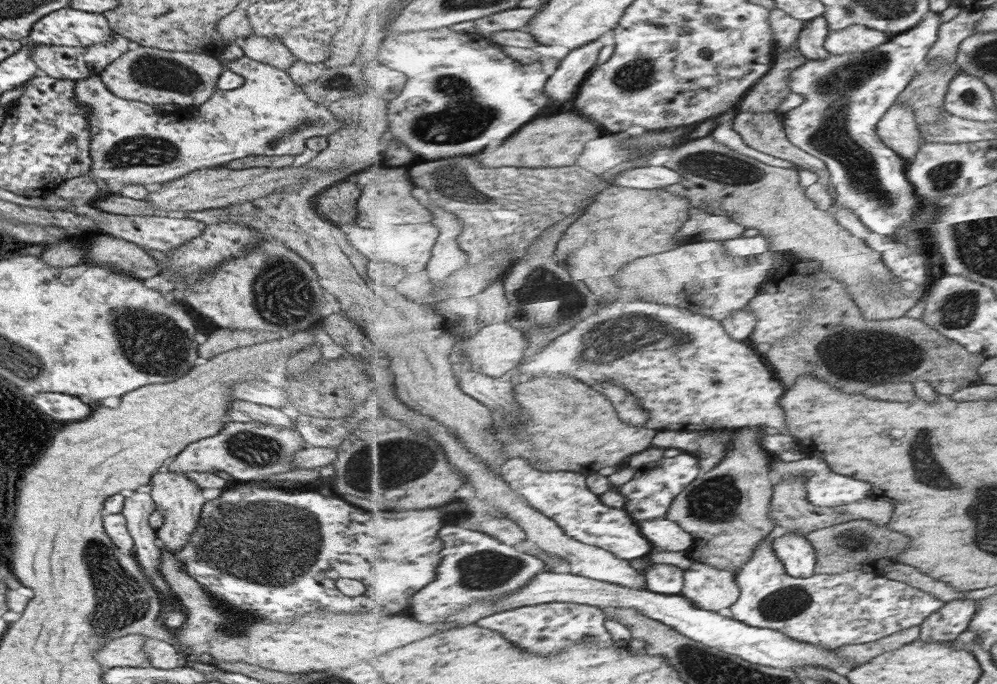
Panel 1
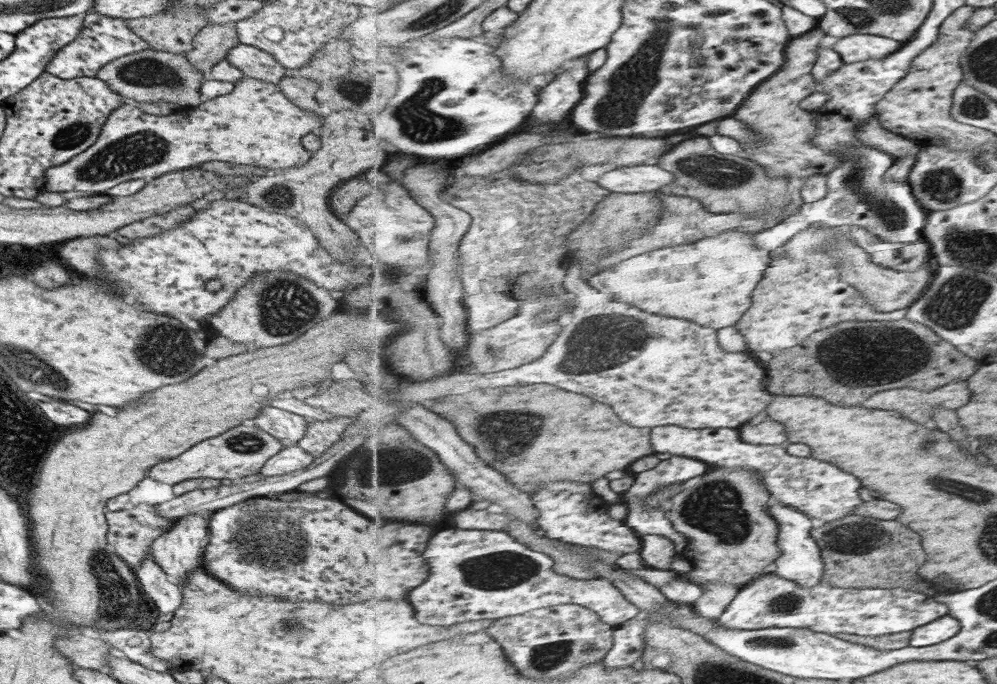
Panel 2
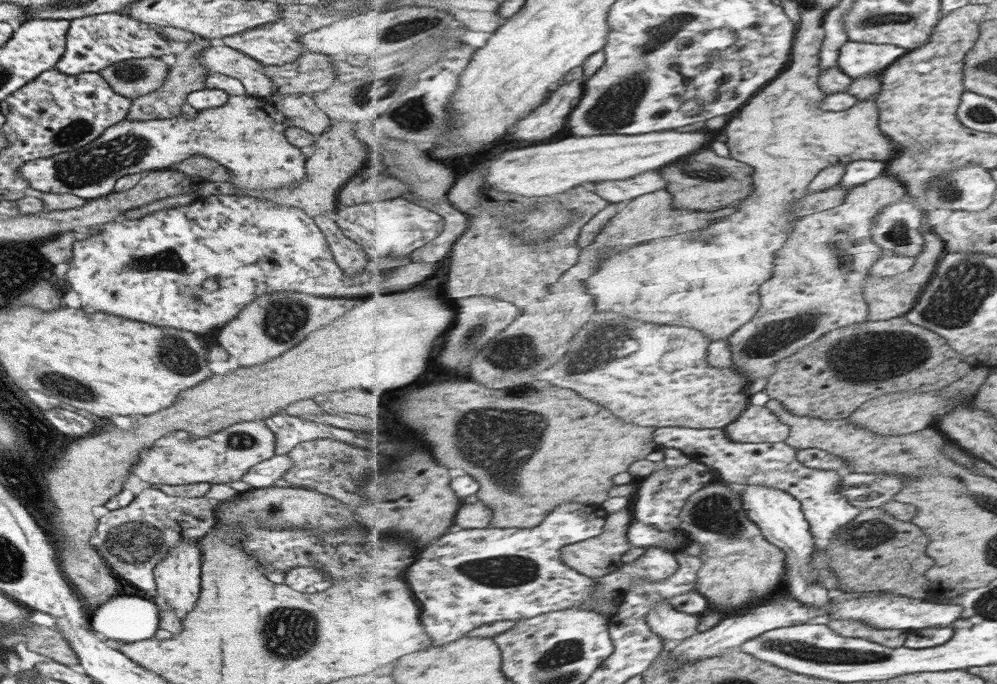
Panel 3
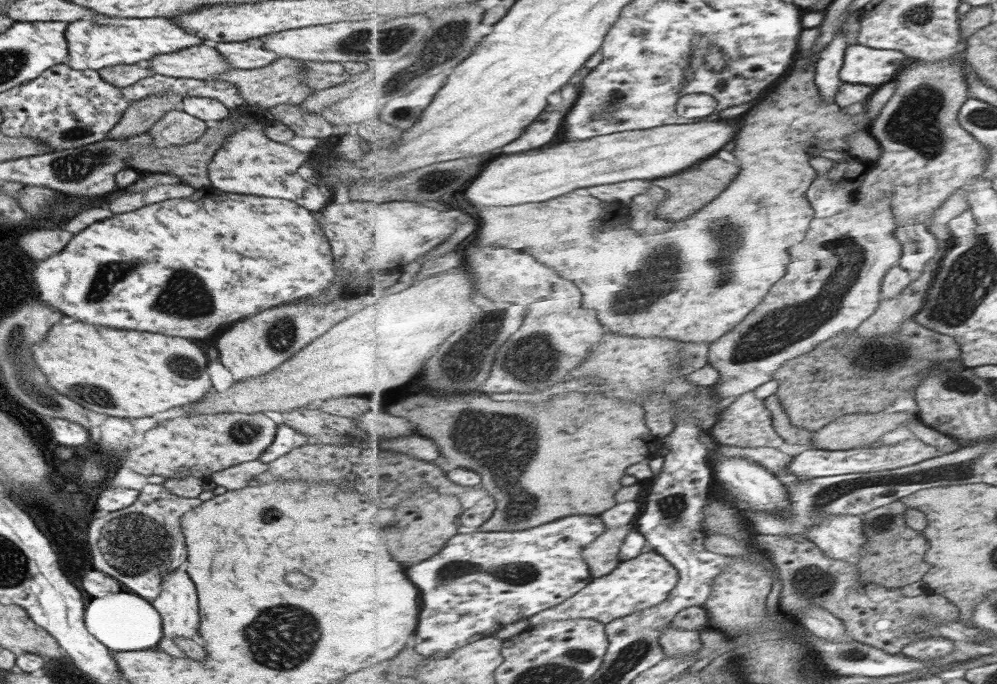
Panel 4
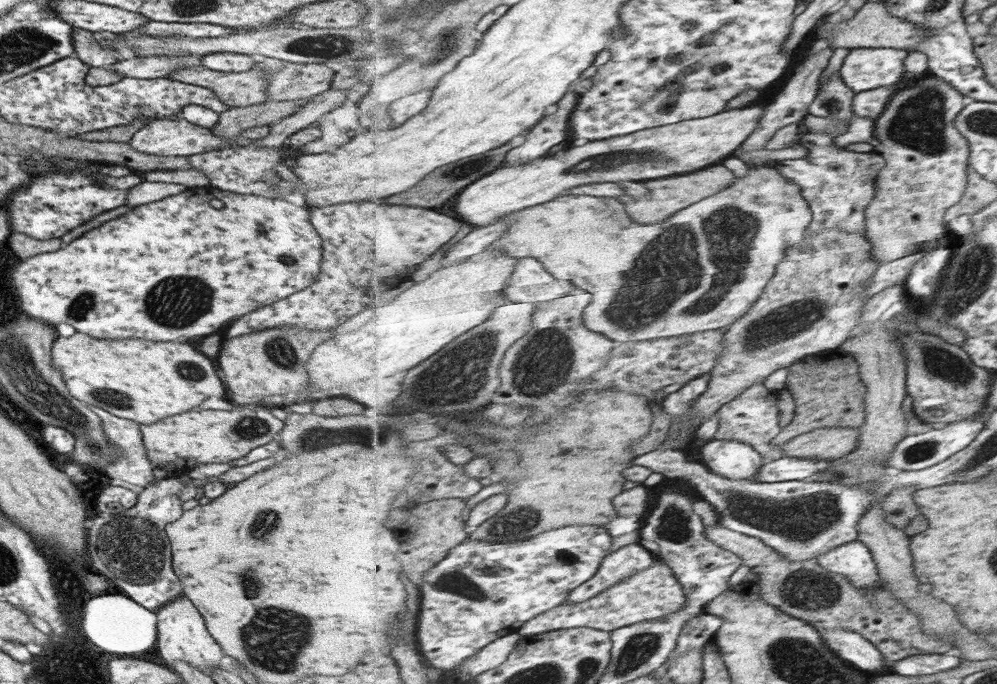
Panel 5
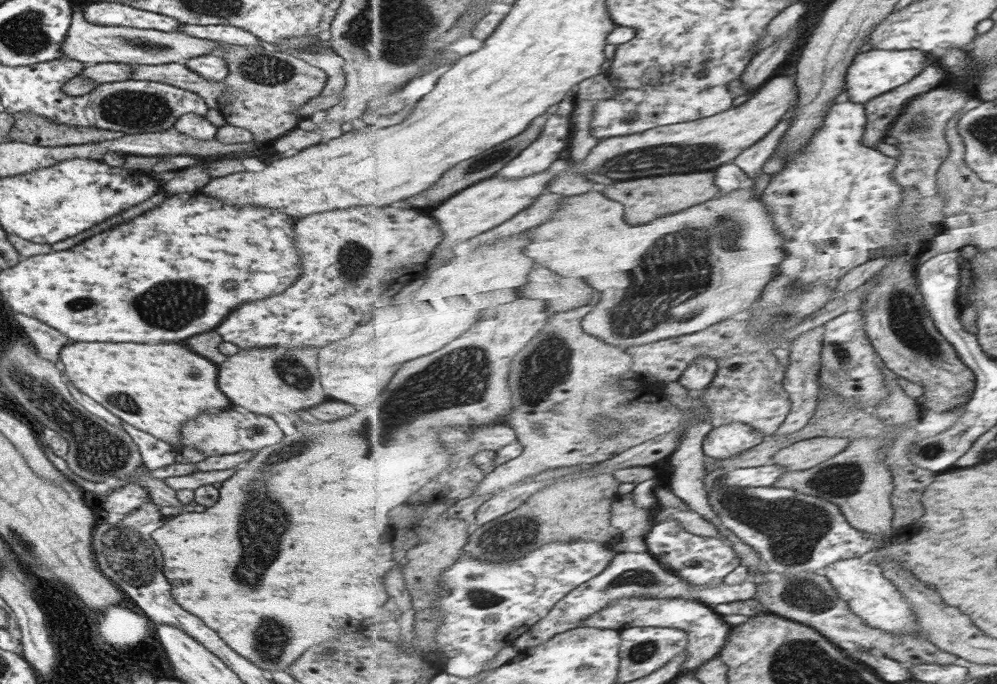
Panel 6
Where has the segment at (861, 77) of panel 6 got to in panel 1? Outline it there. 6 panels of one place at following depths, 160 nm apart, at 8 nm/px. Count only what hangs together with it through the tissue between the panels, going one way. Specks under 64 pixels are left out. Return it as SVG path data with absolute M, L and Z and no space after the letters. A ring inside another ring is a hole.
M858 24L843 30L830 31L830 35L826 38L826 47L833 55L869 52L881 47L890 39L891 36L886 32Z

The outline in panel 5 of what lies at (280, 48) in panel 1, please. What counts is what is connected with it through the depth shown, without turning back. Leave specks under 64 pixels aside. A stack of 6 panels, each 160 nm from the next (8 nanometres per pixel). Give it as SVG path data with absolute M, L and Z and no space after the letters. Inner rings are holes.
M199 55L132 57L113 63L113 72L119 74L121 78L166 78L167 75L177 71L177 68L199 65L200 60Z

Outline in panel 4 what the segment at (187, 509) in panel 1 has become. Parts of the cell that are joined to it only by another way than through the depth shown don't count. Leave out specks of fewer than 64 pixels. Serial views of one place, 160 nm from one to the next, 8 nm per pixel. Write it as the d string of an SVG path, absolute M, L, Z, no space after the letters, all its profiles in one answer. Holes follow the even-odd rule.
M184 567L162 576L159 594L150 603L160 616L162 636L172 638L173 642L176 636L199 642L197 596Z

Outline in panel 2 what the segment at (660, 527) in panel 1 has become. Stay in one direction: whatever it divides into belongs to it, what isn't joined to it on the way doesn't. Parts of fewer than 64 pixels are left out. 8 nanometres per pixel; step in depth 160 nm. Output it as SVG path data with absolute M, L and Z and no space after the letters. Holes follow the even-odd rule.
M646 534L641 536L642 562L649 568L667 570L677 552L677 543L663 535Z

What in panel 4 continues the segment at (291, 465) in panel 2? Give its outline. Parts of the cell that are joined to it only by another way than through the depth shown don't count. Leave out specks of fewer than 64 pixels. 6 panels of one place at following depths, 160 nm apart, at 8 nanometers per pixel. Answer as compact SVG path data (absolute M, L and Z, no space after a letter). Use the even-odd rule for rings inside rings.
M257 459L214 472L207 480L213 481L216 486L223 486L227 491L233 491L247 486L254 476L265 470L267 470L267 463Z

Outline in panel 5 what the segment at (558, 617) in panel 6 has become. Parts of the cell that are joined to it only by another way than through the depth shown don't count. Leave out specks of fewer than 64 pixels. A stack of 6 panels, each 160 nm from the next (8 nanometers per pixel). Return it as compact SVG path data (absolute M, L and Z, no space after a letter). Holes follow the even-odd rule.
M639 543L628 544L617 552L611 553L606 556L606 560L599 567L594 578L579 588L575 588L571 592L570 598L564 603L580 603L591 600L598 594L633 576L637 571L649 568L656 561L656 557L651 554Z

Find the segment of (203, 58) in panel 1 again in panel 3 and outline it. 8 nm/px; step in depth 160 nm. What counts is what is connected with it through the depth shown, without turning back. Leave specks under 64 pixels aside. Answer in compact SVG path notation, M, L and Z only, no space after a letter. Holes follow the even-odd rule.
M157 57L110 64L98 73L113 92L135 99L161 88L169 66Z

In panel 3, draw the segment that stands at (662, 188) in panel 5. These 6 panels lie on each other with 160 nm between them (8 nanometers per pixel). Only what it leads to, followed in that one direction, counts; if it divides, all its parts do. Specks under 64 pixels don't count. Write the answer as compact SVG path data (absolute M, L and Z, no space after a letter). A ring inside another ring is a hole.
M703 148L687 156L687 160L679 160L679 164L671 164L671 168L663 168L667 172L671 184L669 190L675 190L675 208L687 208L691 202L691 210L721 210L725 206L733 206L747 200L756 190L753 184L753 168L733 158L721 158L711 148Z

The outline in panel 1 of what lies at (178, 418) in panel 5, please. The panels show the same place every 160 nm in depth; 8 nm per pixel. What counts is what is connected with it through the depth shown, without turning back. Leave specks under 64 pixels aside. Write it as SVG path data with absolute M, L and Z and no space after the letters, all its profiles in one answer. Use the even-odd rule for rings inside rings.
M226 421L218 433L189 443L168 464L169 472L226 472L233 482L260 481L265 476L291 472L292 456L303 448L304 440L296 429L269 426L259 422Z

